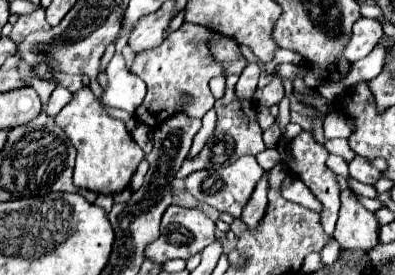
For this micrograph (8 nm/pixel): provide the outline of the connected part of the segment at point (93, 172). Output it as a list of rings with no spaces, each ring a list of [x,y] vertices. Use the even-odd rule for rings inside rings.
[[[81,87],[79,91],[73,93],[71,103],[67,103],[55,115],[55,123],[63,127],[65,135],[77,149],[77,161],[73,173],[73,183],[77,187],[89,189],[93,193],[103,193],[103,195],[121,193],[131,183],[137,165],[145,159],[143,149],[135,143],[125,123],[121,119],[109,117],[89,87]]]

